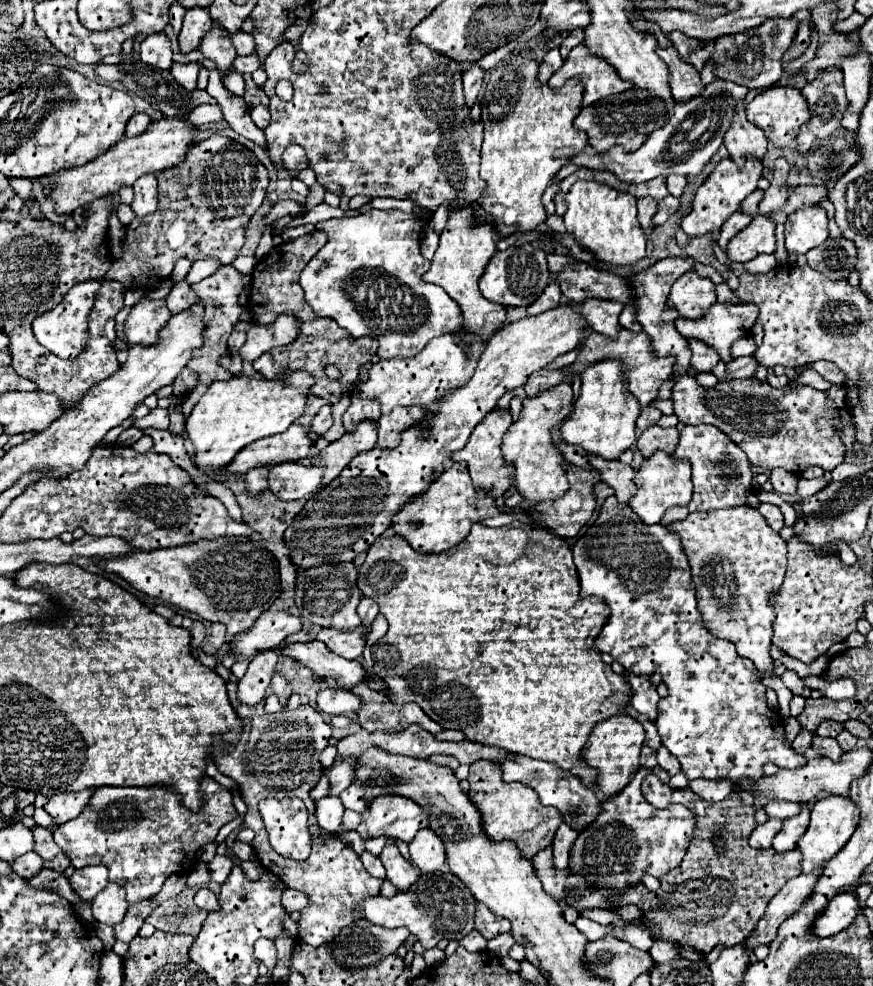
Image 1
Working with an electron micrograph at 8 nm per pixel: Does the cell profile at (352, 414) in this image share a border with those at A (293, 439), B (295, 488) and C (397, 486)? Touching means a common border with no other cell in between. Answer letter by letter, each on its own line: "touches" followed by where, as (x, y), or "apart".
A: apart
B: apart
C: apart

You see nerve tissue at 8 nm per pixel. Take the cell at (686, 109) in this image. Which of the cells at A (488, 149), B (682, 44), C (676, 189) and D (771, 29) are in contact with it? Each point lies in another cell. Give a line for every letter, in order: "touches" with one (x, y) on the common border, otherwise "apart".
A: touches (569, 150)
B: apart
C: touches (677, 174)
D: touches (733, 82)

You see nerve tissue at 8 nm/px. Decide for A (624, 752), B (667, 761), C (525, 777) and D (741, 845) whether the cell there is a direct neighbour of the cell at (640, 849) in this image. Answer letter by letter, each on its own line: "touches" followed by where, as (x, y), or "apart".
A: touches (623, 787)
B: touches (663, 769)
C: touches (594, 820)
D: touches (690, 840)

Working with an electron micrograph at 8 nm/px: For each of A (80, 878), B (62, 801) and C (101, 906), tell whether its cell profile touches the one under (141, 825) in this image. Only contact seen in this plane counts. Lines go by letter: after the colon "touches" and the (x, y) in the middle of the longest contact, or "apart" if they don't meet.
A: touches (97, 864)
B: touches (79, 813)
C: touches (123, 888)

